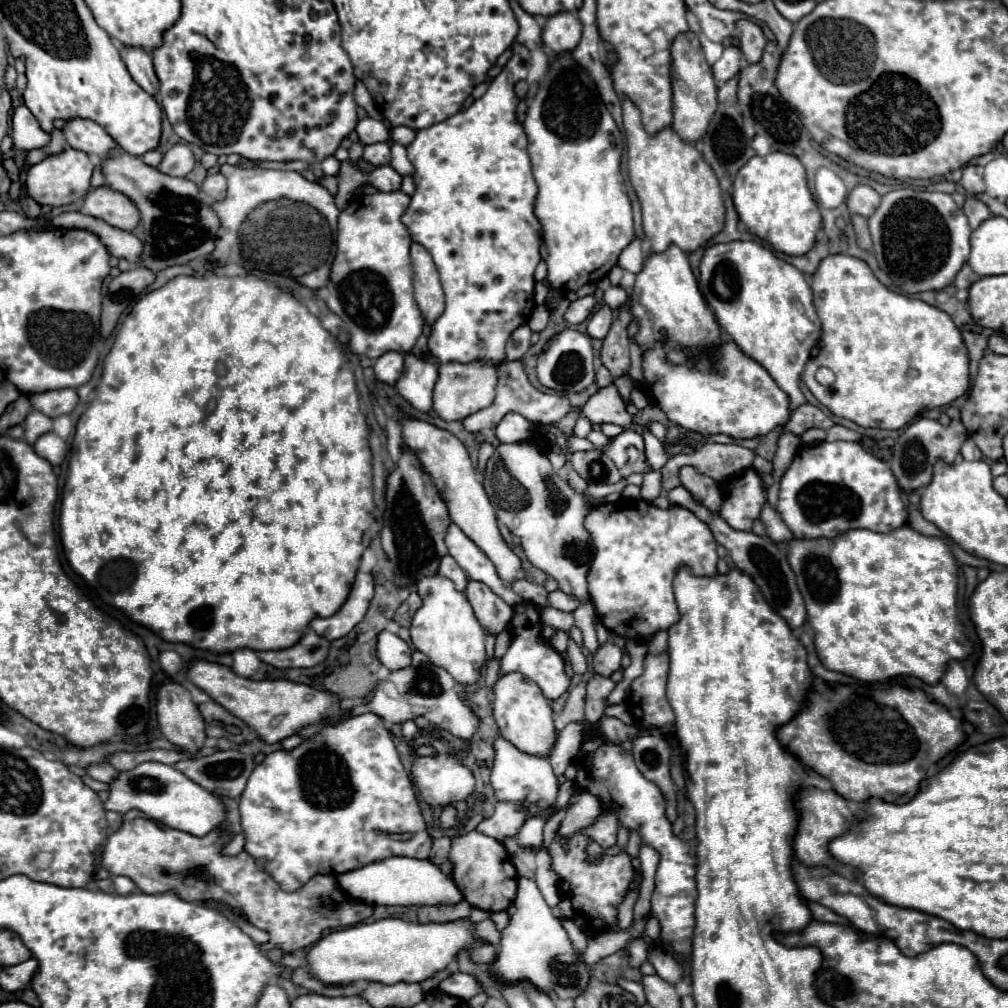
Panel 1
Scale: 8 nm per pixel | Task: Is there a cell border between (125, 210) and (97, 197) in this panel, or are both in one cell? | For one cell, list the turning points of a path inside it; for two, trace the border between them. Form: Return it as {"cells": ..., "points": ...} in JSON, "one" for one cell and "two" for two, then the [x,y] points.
{"cells":"one","points":[[113,198]]}

